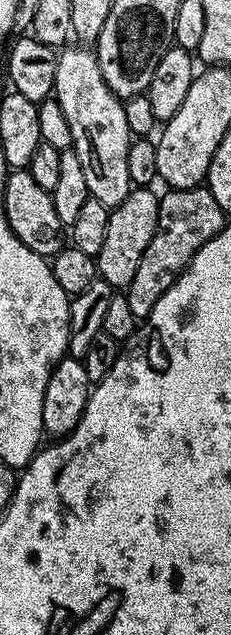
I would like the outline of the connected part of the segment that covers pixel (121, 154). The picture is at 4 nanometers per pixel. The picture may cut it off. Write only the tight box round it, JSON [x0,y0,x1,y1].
[54,47,132,209]

